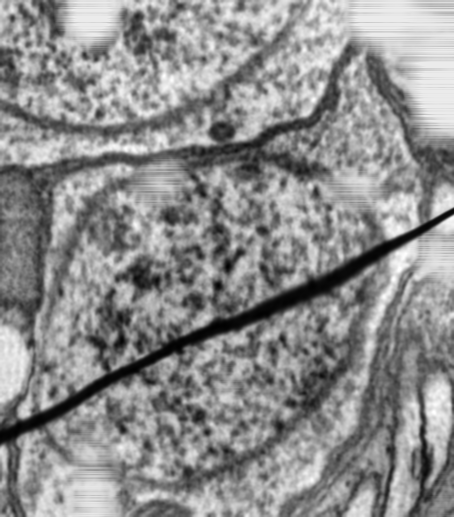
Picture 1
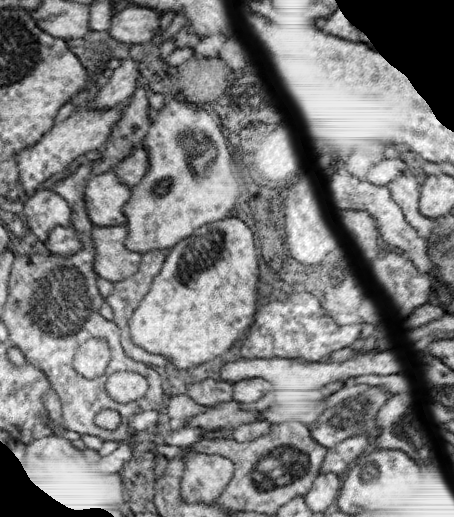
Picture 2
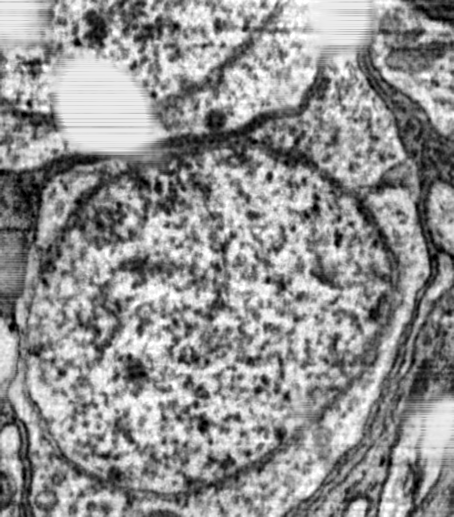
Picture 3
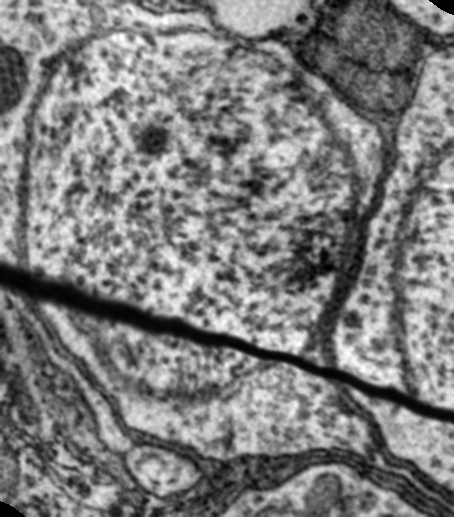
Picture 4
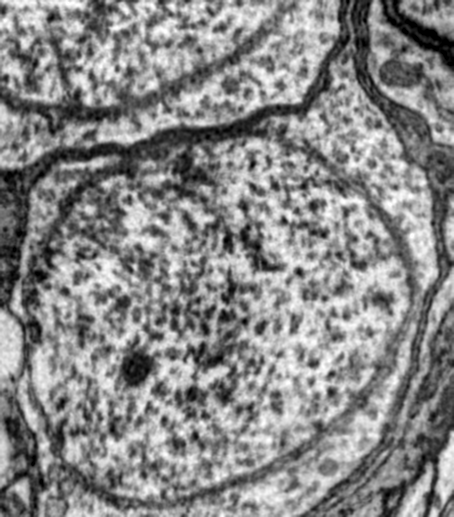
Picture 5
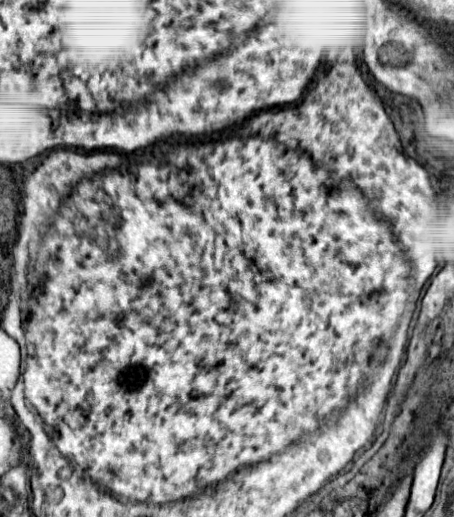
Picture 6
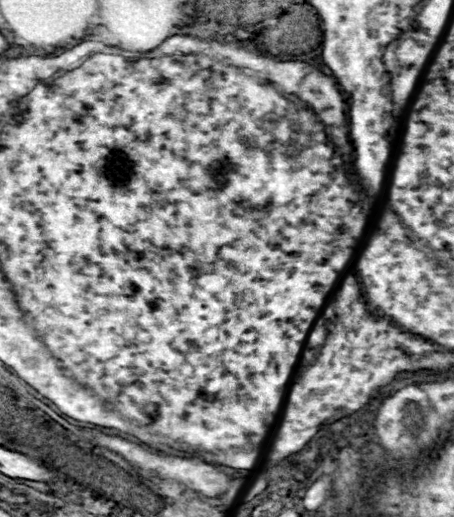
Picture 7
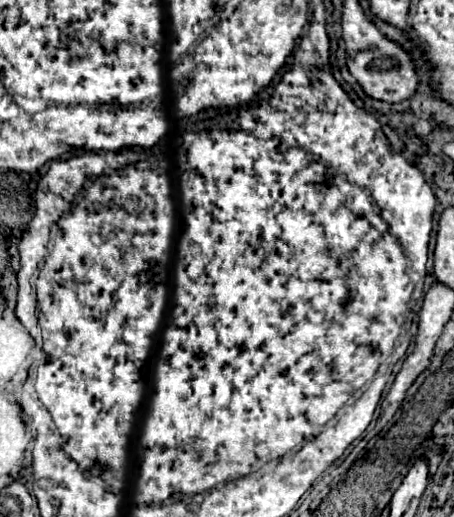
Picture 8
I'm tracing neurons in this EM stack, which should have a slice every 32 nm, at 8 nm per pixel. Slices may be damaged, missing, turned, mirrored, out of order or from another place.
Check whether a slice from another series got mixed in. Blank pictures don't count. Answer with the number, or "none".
2

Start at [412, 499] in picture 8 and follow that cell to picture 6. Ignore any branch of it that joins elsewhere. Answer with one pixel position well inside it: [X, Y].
[427, 474]

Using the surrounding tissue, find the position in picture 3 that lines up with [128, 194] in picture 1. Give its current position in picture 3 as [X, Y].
[121, 189]

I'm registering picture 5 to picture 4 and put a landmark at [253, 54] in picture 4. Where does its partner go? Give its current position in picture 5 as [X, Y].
[35, 318]

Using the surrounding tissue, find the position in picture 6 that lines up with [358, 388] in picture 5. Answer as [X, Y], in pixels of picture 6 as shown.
[351, 382]

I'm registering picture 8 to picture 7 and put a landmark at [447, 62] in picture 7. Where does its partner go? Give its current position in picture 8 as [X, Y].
[48, 20]

